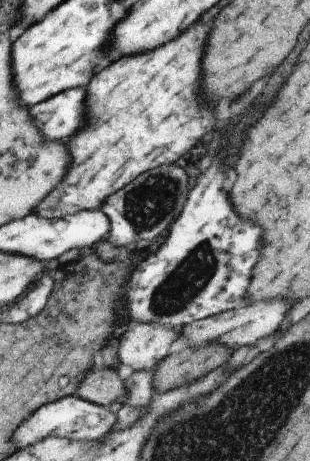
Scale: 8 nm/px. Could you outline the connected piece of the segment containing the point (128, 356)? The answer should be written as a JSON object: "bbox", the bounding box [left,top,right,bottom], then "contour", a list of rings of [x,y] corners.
{"bbox":[119,324,180,372],"contour":[[[130,324],[129,331],[121,339],[119,359],[137,372],[149,372],[169,355],[169,347],[180,335],[177,328]]]}

